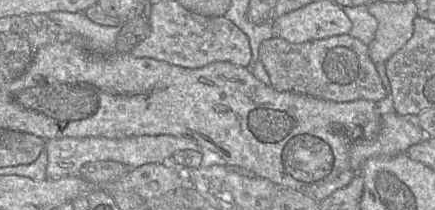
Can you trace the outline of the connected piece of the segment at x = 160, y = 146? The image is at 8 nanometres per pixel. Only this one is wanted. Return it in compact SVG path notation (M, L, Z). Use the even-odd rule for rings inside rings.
M143 135L120 139L105 137L60 138L46 140L47 152L46 174L49 179L80 175L82 166L93 161L116 161L125 165L128 170L148 163L168 163L174 153L181 150L202 152L202 147L192 139L172 135Z

